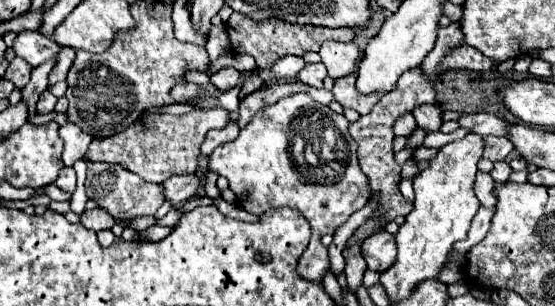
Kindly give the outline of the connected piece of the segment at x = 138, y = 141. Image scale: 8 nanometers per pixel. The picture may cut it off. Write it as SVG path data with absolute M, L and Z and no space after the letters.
M225 109L191 111L185 115L147 115L141 121L127 127L123 133L117 133L107 139L93 139L87 155L93 161L119 163L149 183L163 183L173 175L195 173L205 133L209 129L223 127L227 119L229 115L225 113Z

